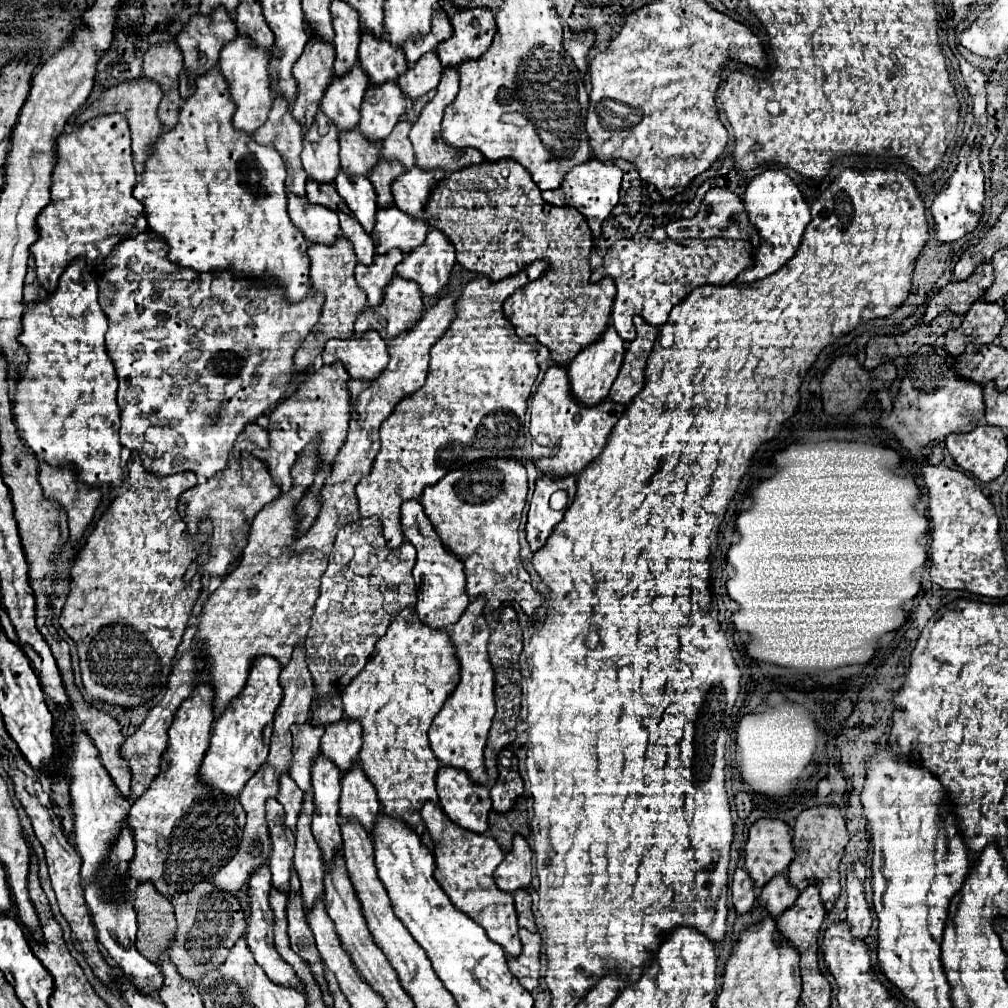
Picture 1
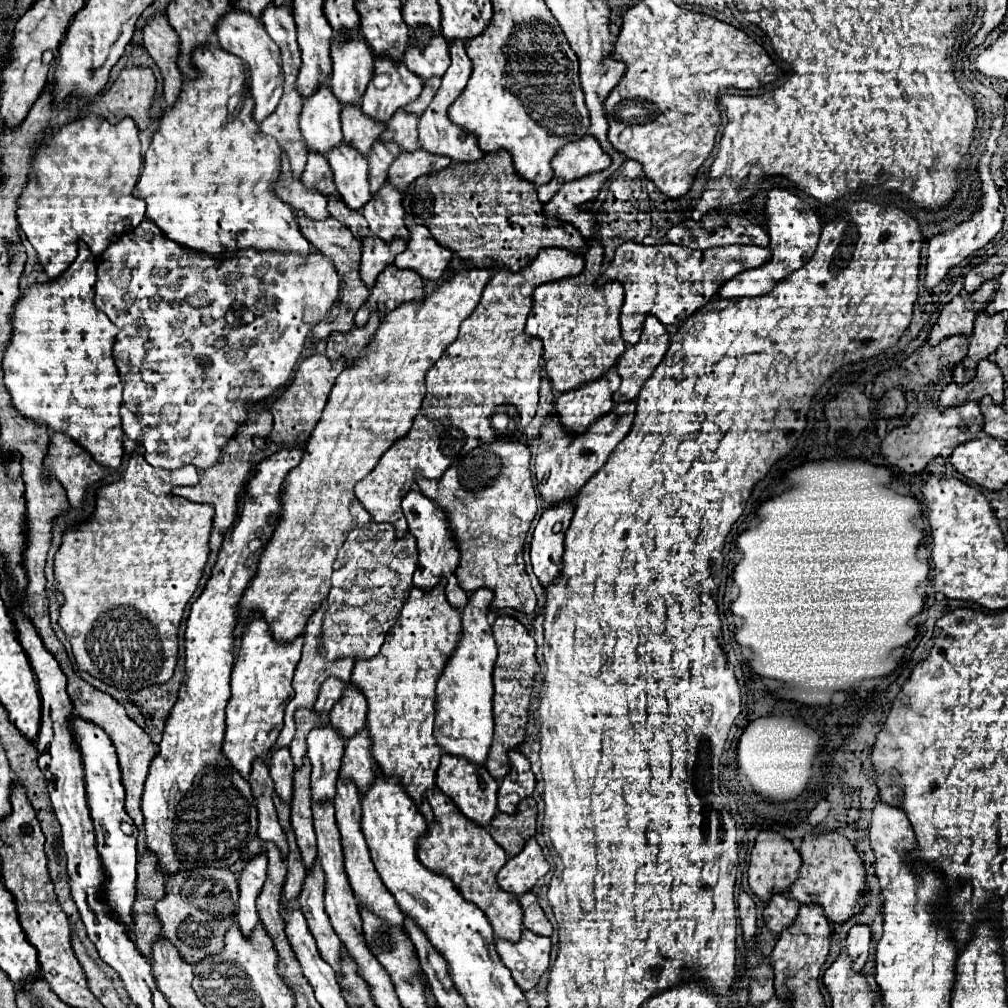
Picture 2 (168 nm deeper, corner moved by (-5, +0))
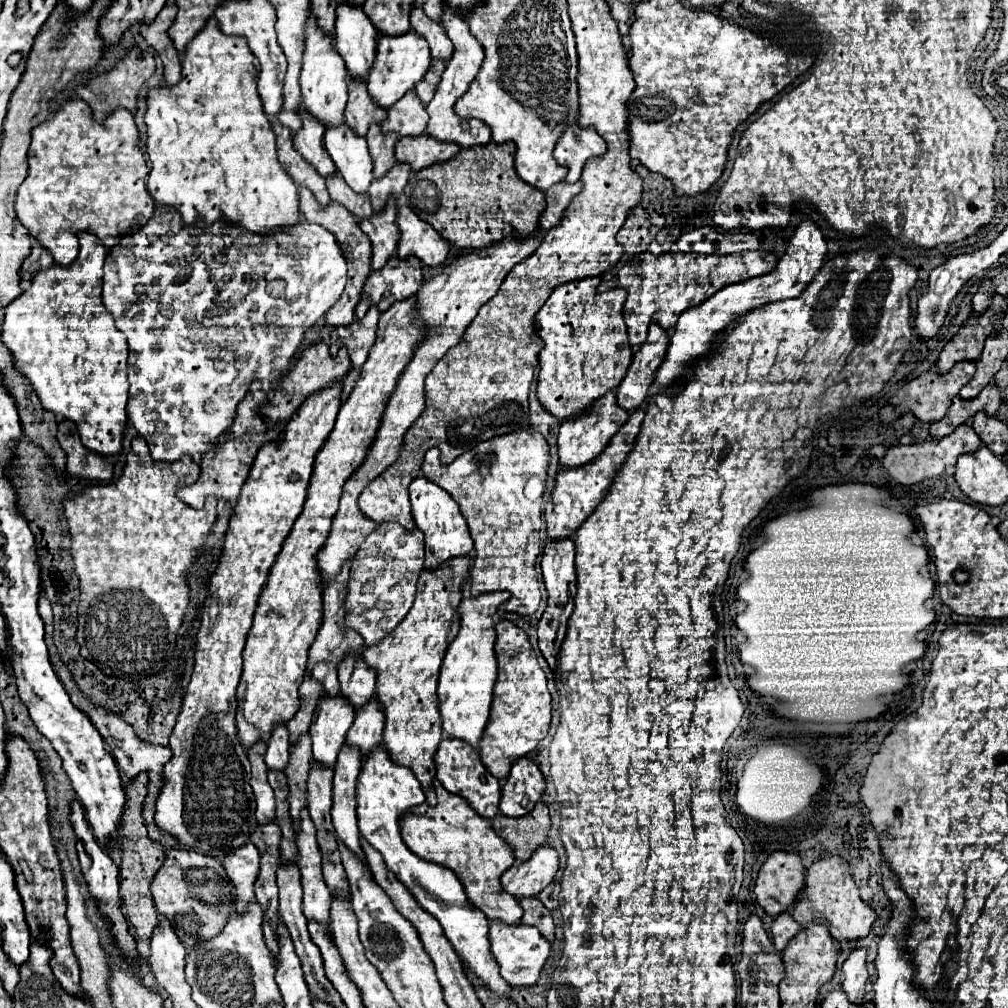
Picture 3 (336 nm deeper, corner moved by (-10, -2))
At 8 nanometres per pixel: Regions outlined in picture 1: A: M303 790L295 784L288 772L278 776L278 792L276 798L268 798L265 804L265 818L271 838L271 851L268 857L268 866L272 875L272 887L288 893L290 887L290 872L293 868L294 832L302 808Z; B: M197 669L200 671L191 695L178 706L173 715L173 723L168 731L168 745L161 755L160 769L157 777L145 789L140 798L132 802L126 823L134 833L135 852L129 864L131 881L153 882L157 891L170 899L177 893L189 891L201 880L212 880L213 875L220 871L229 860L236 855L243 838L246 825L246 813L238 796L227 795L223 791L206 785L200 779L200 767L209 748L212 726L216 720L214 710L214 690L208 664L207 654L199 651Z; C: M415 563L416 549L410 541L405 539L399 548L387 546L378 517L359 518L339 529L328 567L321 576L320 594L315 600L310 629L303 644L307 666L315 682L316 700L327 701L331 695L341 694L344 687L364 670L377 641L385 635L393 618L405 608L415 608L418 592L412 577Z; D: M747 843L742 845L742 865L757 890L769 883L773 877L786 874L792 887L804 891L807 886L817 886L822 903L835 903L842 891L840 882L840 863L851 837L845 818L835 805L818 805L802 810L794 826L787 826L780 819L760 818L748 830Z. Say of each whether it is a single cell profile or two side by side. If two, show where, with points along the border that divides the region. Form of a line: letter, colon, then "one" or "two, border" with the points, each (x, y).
A: two, border (276, 798), (284, 813), (284, 822), (294, 831)
B: one
C: one
D: two, border (791, 827), (794, 856), (788, 865), (786, 873)

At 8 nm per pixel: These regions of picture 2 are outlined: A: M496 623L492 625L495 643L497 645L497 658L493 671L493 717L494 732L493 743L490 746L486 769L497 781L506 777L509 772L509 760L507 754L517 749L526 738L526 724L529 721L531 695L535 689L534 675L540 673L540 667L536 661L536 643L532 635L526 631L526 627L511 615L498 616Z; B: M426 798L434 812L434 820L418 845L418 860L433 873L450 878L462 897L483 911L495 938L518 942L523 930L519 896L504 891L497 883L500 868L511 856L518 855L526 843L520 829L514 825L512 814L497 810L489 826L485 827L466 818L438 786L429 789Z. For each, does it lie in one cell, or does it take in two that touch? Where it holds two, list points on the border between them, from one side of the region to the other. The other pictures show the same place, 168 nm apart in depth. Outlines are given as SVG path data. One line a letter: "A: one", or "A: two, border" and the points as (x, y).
A: one
B: two, border (486, 827), (491, 837), (510, 856)

